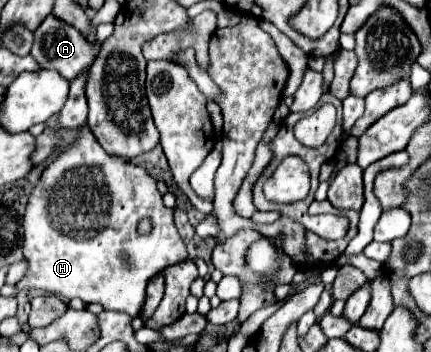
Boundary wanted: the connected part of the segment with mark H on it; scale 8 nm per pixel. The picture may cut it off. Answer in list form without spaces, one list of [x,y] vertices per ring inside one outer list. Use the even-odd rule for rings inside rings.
[[[87,123],[79,127],[77,139],[45,167],[41,179],[29,195],[23,229],[23,259],[27,263],[27,271],[17,283],[17,291],[33,287],[61,297],[79,297],[85,303],[103,305],[105,311],[123,311],[131,317],[141,313],[147,283],[171,263],[187,259],[185,243],[173,223],[173,209],[163,205],[155,179],[143,167],[103,151],[95,135],[91,135]],[[143,217],[153,221],[153,231],[149,235],[137,233],[137,223]]]

